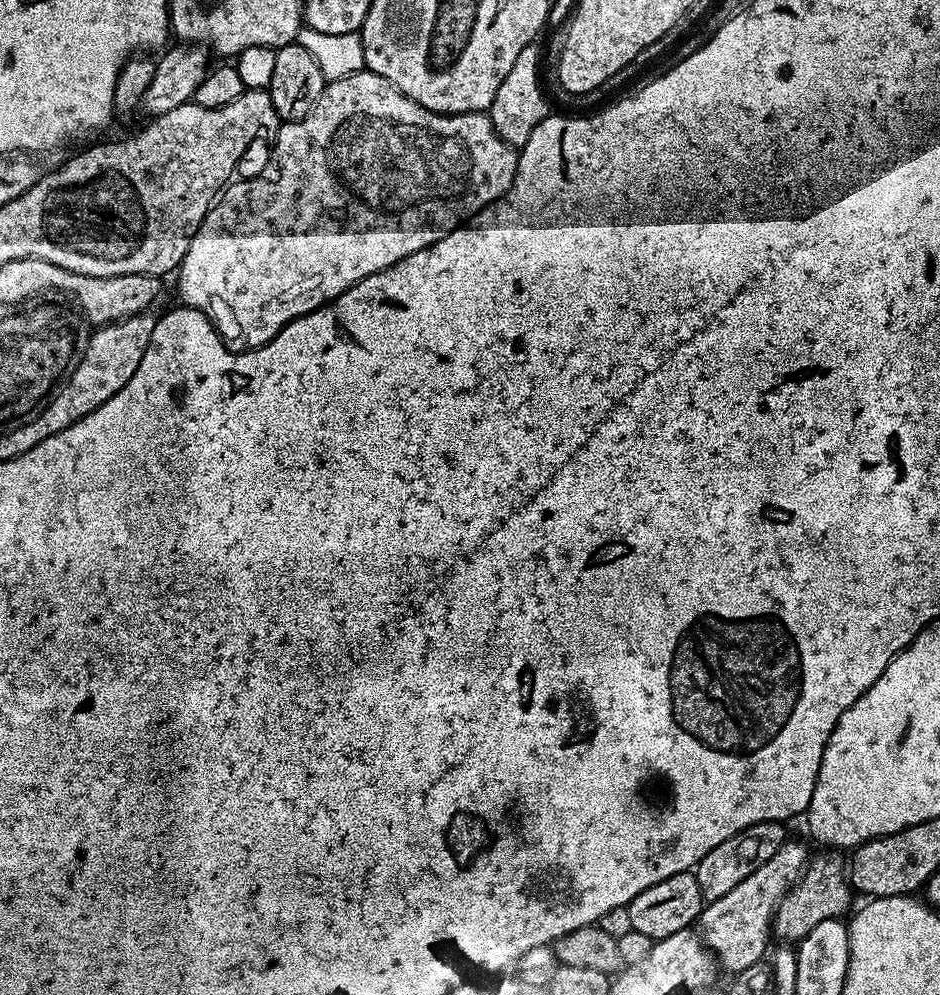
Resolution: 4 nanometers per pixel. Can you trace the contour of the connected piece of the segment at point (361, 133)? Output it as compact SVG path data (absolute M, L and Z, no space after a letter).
M367 70L325 83L312 112L301 120L281 123L274 133L274 139L276 145L272 148L272 157L265 162L260 176L252 176L249 180L237 179L221 191L209 208L202 226L194 234L178 269L183 307L196 308L199 312L206 313L223 338L224 345L234 352L248 352L251 348L262 347L274 339L287 324L310 314L315 308L323 308L331 300L339 298L345 290L362 282L362 278L378 274L394 266L402 258L446 238L446 234L467 224L473 216L479 216L487 204L499 200L516 182L517 149L496 133L491 115L467 112L457 116L443 116L431 112L418 106L418 102L406 98L406 94L399 92L386 78Z

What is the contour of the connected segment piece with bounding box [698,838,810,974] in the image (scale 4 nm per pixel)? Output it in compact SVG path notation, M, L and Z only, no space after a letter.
M789 838L778 850L778 854L770 858L770 862L759 864L754 869L750 878L742 878L734 890L722 894L722 898L705 903L698 921L698 932L705 948L715 957L723 971L725 968L728 974L735 974L765 959L764 951L768 948L776 906L791 885L800 879L801 872L809 862L807 846L800 840Z

